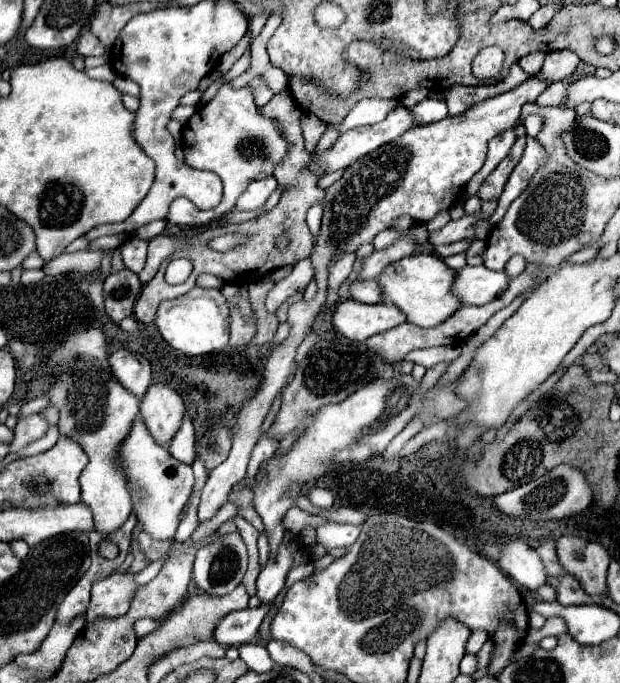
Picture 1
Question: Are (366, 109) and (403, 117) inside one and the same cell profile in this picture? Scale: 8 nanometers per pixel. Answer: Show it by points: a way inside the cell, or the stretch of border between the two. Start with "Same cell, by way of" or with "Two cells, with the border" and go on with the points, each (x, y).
Two cells, with the border (338, 135), (362, 125), (379, 123), (387, 117), (391, 110), (402, 105)

